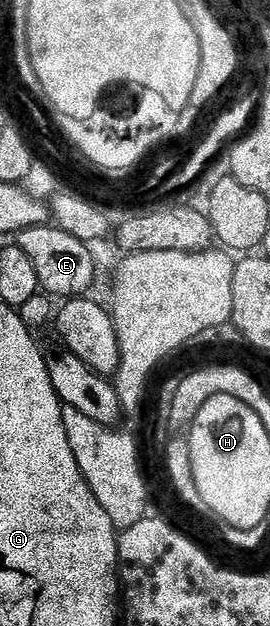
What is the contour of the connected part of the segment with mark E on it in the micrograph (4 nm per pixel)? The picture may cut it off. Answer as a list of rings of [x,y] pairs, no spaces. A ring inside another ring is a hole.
[[[55,224],[34,226],[17,235],[17,244],[33,260],[33,268],[37,268],[40,287],[44,291],[56,294],[59,300],[70,300],[83,296],[95,282],[95,258],[91,255],[92,247],[76,236],[60,229]]]

